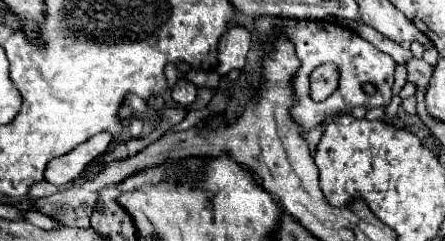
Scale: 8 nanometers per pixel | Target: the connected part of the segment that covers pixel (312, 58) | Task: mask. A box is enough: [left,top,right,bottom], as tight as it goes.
[253,16,397,132]

